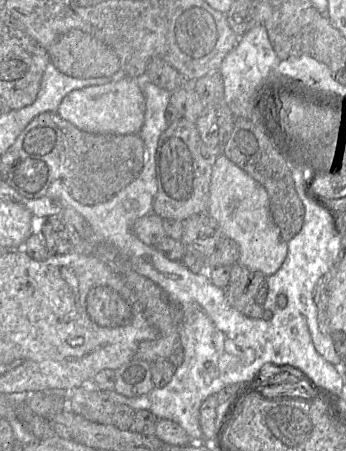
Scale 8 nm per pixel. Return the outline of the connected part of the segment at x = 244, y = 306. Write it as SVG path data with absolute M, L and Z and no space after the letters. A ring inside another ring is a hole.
M240 263L232 266L230 279L224 288L229 304L251 319L262 318L264 308L256 303L255 297L267 276Z

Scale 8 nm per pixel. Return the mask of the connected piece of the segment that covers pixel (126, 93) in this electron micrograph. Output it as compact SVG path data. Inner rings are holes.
M118 76L113 81L73 90L61 101L57 114L78 129L95 134L138 134L146 111L146 100L141 81L127 76Z

